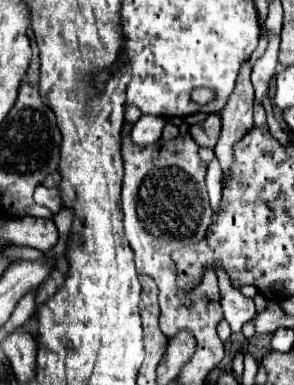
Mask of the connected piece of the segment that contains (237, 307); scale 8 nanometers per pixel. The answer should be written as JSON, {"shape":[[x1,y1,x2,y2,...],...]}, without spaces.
{"shape":[[220,273,218,275,218,283,220,283,220,291,222,291,222,309,224,309,224,319,228,321,230,329,234,333,238,333,242,329,242,325,246,323,246,313,256,313,254,309,254,301,244,297,236,287,230,287,230,279,226,279]]}

